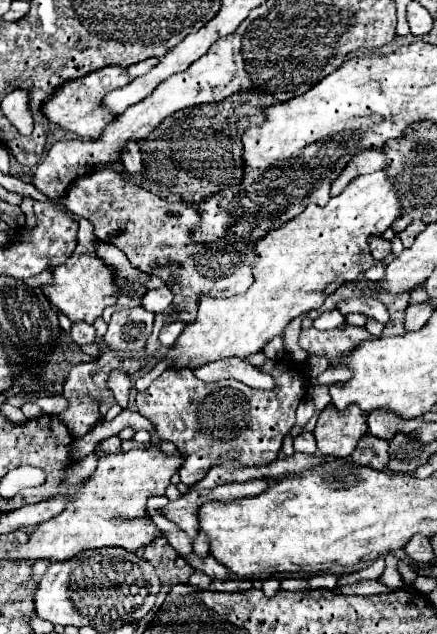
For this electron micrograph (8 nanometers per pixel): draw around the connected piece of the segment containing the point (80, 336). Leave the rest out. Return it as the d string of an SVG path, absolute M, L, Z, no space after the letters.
M73 323L71 327L71 339L77 343L77 345L87 345L87 343L93 343L97 339L95 335L95 327L89 325L89 323Z

